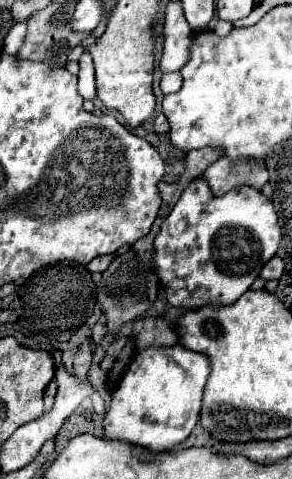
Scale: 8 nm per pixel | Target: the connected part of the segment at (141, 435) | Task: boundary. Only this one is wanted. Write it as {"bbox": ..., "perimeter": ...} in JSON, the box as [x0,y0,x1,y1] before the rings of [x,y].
{"bbox":[104,343,208,453],"perimeter":[[[176,343],[174,347],[162,347],[160,353],[152,353],[152,347],[142,349],[132,359],[126,375],[112,393],[110,409],[104,419],[106,437],[142,445],[154,453],[170,451],[194,429],[200,417],[202,393],[208,377],[208,357],[186,349],[182,343]]]}

